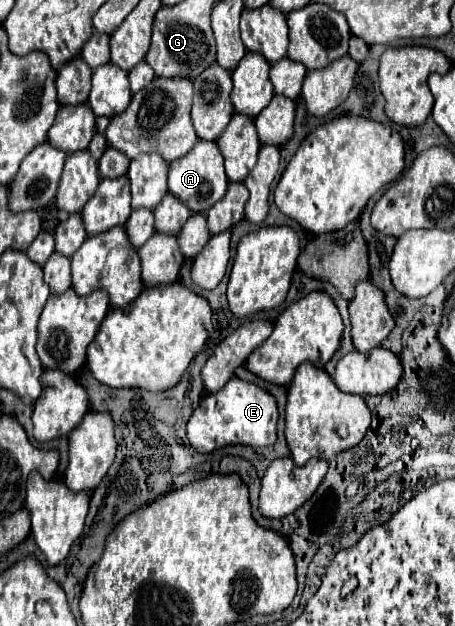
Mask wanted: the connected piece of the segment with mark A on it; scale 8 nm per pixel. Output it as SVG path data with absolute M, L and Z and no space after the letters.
M198 140L186 156L174 160L170 164L170 172L168 172L168 190L180 202L184 202L192 212L206 212L210 206L214 206L228 190L224 158L222 158L216 142Z

